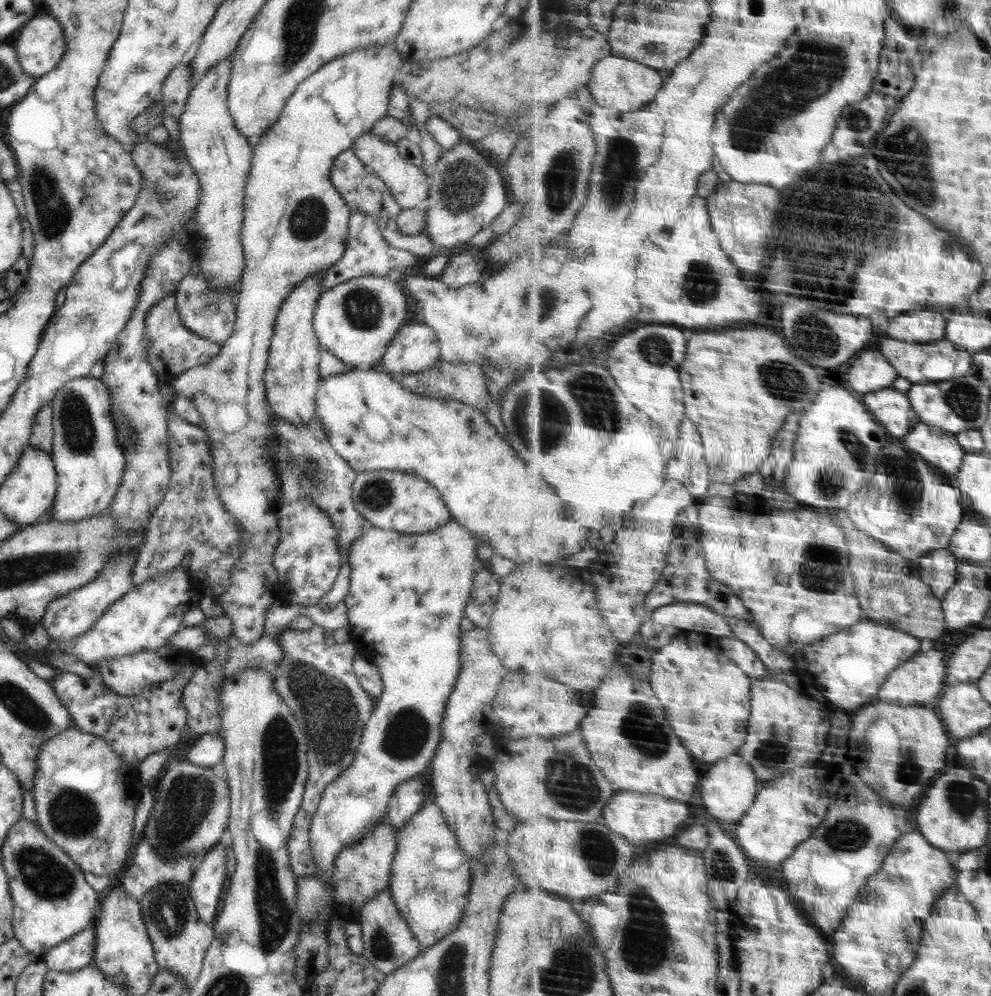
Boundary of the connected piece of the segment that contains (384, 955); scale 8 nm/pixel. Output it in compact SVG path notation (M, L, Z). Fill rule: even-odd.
M380 891L369 901L366 901L360 909L360 926L364 950L362 956L369 960L374 967L385 975L396 972L403 964L412 960L422 949L421 944L412 934L408 923L399 913L391 893Z

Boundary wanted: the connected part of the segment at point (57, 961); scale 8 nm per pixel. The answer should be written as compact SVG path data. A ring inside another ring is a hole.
M84 928L73 937L58 943L46 957L41 958L48 970L74 972L90 965L94 960L95 929Z

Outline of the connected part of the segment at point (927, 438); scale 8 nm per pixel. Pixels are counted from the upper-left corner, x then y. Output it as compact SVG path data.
M922 421L904 438L906 444L948 476L958 476L968 450L960 444L957 433Z

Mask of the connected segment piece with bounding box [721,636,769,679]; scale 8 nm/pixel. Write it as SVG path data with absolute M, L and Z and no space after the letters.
M734 636L721 637L721 643L728 656L746 670L754 679L764 678L769 674L768 665L760 658L759 652L742 639Z

